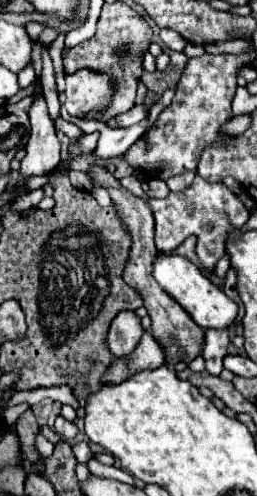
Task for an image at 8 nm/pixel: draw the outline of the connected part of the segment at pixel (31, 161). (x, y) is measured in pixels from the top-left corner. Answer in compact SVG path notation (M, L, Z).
M36 78L34 86L34 102L30 106L30 124L32 124L32 132L30 132L30 140L26 144L26 156L20 162L20 180L22 182L24 176L42 176L42 174L50 174L52 168L56 168L60 164L60 140L56 136L54 130L54 122L48 114L48 106L46 106L46 98L42 94L42 82L40 78Z

